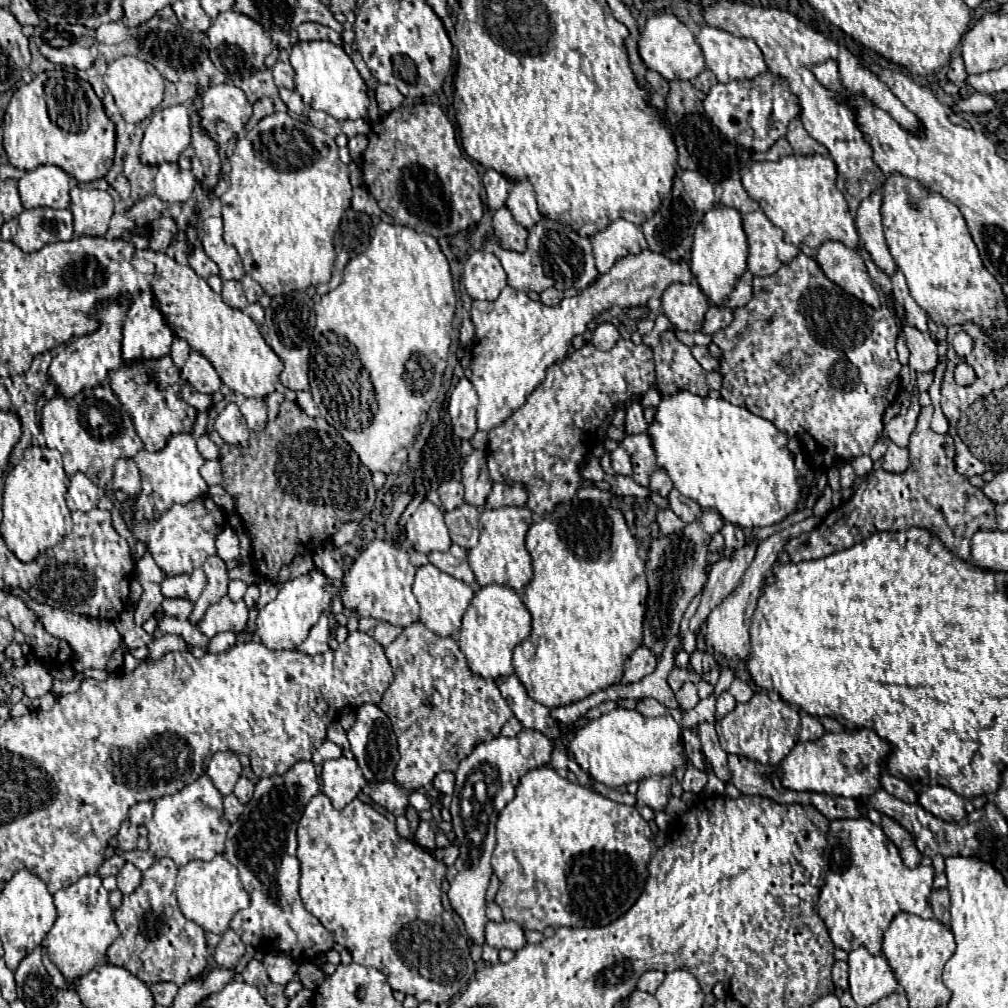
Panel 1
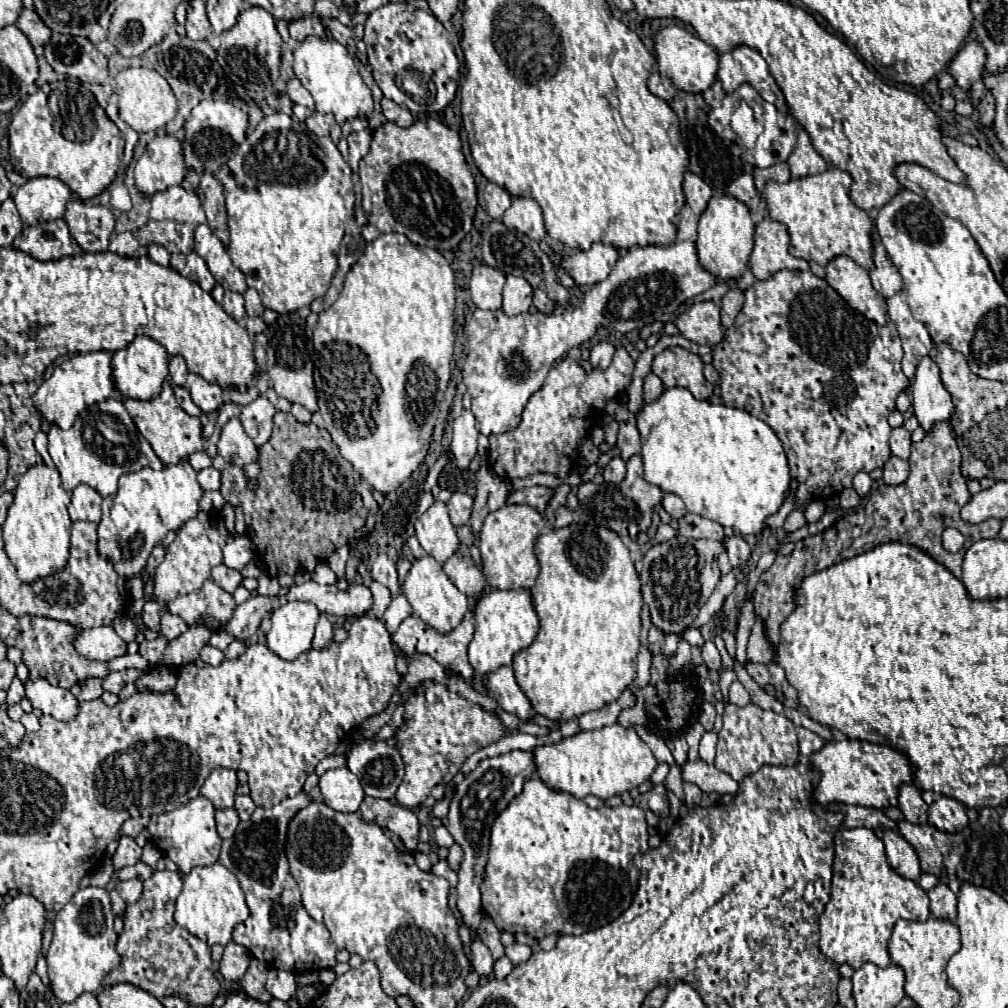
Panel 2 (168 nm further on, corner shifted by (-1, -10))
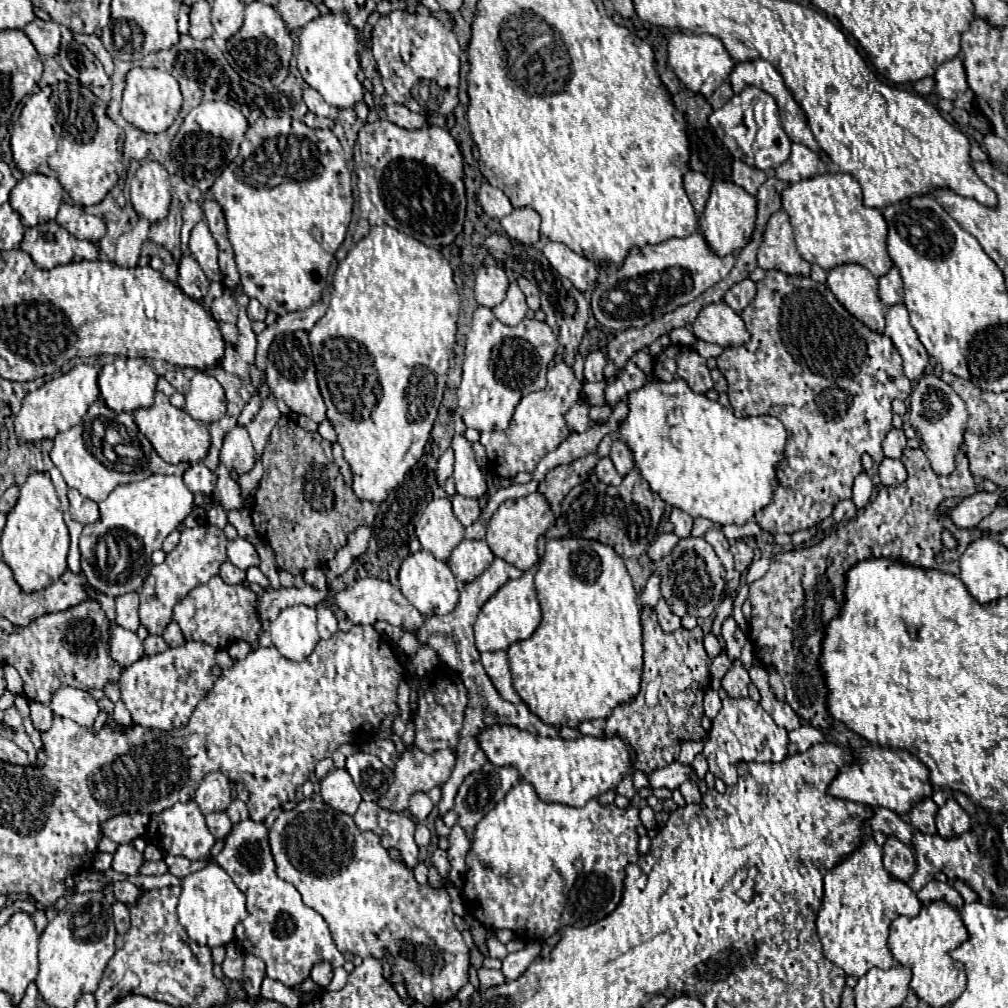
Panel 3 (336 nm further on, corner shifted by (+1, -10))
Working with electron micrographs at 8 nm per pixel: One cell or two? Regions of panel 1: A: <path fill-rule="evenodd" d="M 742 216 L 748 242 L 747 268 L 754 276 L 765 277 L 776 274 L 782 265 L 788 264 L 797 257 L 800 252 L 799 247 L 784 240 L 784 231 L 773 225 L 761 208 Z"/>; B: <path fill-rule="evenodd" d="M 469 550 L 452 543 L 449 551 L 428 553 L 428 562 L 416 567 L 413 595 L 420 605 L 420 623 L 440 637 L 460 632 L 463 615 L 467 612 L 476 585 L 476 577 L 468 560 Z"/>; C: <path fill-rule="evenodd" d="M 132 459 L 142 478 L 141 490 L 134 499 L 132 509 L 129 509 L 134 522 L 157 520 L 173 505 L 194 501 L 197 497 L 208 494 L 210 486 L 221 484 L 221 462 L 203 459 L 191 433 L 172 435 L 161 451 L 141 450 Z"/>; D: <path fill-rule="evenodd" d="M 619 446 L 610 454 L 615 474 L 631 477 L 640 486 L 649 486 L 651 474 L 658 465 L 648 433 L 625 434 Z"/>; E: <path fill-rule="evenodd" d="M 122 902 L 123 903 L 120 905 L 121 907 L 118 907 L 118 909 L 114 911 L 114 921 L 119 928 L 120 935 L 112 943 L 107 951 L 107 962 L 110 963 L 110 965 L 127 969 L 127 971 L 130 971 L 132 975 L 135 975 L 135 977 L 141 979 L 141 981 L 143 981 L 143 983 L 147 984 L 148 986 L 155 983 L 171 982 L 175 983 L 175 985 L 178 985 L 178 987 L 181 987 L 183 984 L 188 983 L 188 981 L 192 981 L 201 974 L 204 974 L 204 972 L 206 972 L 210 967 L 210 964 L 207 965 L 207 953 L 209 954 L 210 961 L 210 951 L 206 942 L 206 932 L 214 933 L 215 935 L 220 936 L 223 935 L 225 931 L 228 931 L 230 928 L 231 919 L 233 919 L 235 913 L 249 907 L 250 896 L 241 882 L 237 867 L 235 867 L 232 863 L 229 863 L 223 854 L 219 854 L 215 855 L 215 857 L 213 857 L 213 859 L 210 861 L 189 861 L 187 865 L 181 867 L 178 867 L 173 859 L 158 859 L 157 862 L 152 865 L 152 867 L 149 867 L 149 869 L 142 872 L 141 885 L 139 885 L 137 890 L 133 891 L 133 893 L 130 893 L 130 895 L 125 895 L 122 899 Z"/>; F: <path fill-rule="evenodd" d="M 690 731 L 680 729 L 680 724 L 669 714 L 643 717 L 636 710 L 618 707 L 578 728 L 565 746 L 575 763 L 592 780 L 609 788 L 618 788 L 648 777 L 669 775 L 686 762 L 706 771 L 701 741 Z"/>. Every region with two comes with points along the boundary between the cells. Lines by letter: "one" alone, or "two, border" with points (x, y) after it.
A: one
B: two, border (428, 562), (432, 562), (445, 572), (474, 586)
C: two, border (206, 460), (200, 467), (199, 474), (209, 486)
D: two, border (620, 447), (629, 455), (632, 470), (631, 477)
E: two, border (178, 867), (174, 891), (178, 908), (205, 932)
F: two, border (682, 729), (680, 731), (680, 741), (689, 761)

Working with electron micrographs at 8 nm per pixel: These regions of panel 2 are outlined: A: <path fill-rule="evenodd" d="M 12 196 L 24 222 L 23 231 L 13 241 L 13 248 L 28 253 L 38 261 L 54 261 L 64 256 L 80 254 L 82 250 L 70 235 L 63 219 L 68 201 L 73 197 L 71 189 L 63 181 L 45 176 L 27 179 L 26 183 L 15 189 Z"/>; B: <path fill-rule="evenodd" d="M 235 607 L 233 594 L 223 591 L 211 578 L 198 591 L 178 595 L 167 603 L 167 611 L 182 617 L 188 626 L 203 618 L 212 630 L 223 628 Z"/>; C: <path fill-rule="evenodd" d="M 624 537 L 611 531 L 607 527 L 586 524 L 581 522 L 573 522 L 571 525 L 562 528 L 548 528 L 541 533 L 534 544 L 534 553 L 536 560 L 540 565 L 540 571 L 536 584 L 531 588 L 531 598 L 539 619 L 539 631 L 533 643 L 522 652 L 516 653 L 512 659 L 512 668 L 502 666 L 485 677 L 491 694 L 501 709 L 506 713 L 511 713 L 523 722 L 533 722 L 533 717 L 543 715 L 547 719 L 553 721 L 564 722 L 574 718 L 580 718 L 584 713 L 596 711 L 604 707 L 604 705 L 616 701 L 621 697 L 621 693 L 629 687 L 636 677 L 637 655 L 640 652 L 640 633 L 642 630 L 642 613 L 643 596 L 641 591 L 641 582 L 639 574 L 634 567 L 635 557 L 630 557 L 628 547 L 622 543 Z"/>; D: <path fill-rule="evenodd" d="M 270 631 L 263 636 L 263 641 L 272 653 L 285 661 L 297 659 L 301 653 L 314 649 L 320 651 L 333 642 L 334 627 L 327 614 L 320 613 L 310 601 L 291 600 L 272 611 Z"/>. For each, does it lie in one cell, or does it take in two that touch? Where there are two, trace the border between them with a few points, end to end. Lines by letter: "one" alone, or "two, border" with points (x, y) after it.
A: two, border (62, 218), (45, 220), (35, 225), (24, 225)
B: one
C: two, border (512, 668), (516, 684), (525, 694), (530, 706), (536, 713)
D: two, border (320, 613), (314, 627), (310, 643), (311, 647)

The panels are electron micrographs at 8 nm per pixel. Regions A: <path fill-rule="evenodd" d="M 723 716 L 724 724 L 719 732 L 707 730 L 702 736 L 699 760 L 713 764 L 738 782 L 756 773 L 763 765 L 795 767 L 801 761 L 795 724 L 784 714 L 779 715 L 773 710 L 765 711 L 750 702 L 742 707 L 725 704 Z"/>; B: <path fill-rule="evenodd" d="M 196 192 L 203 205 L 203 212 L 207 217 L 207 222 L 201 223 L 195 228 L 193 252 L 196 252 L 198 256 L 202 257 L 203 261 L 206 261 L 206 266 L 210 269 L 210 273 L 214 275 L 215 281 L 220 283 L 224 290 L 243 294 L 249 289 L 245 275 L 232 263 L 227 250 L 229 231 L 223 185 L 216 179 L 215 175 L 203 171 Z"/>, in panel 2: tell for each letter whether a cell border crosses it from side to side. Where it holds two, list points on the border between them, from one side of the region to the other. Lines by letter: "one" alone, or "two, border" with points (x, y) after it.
A: two, border (717, 732), (715, 748), (713, 763)
B: two, border (207, 222), (211, 230), (226, 245)

